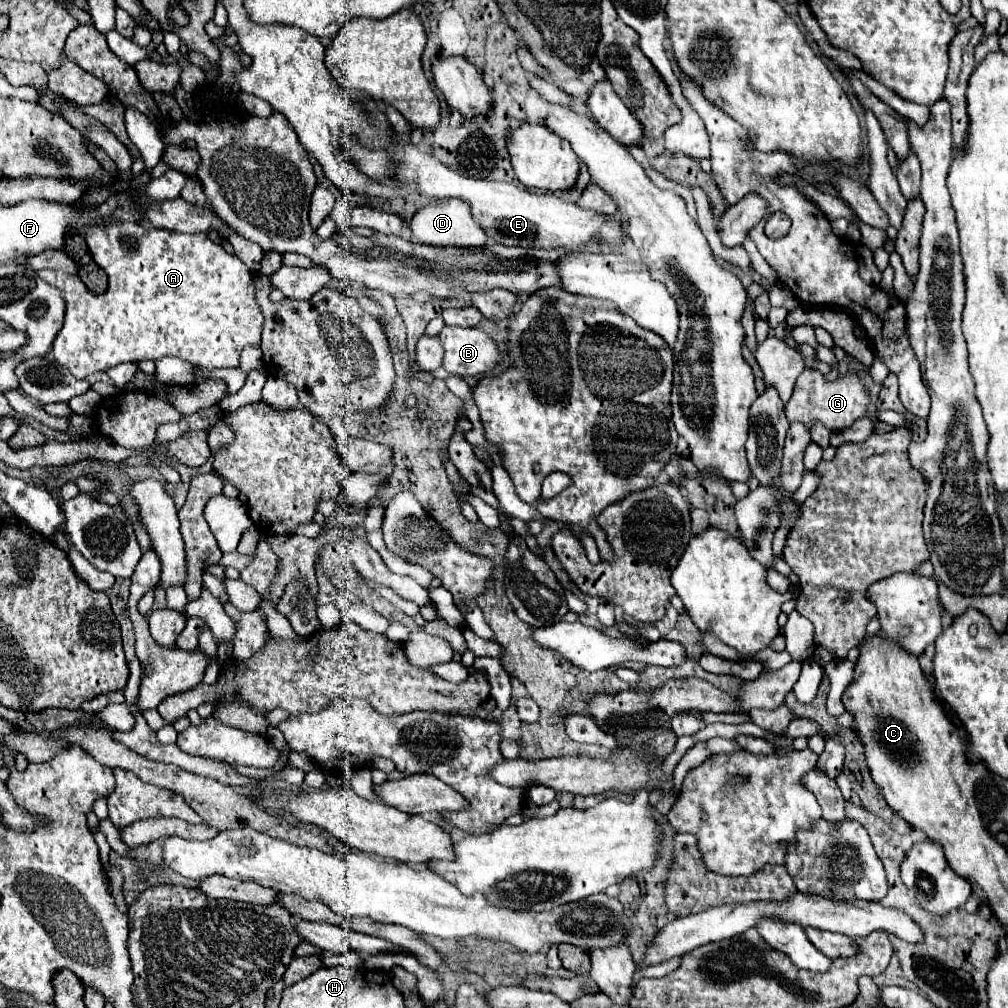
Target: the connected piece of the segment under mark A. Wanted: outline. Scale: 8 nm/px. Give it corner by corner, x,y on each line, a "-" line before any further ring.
112,221
106,227
92,227
86,233
86,243
94,261
108,275
110,293
92,295
74,275
52,269
38,271
46,283
64,293
66,321
54,341
54,357
76,379
86,379
92,373
126,361
158,361
162,357
180,357
208,371
238,367
240,353
246,345
260,347
264,315
256,303
254,275
236,255
230,255
220,245
212,243
208,235
180,235
138,223

